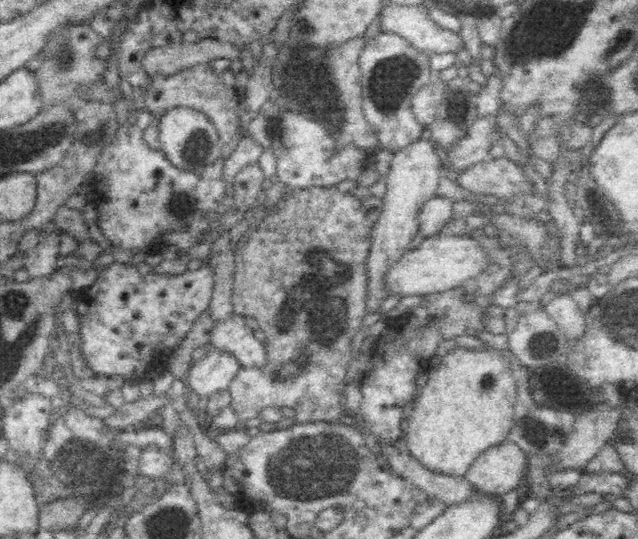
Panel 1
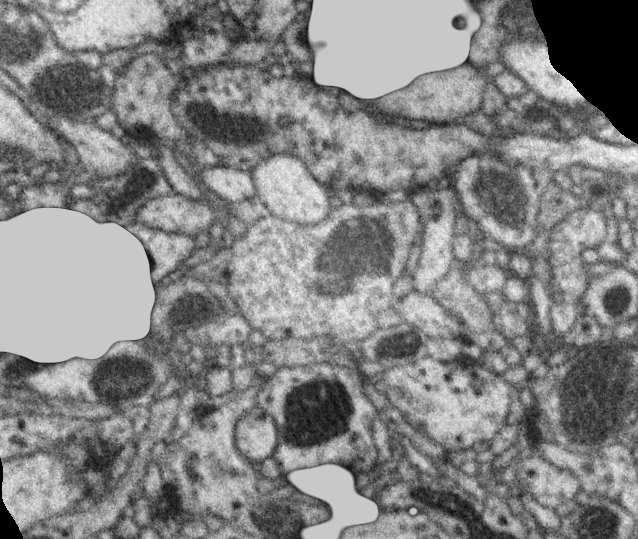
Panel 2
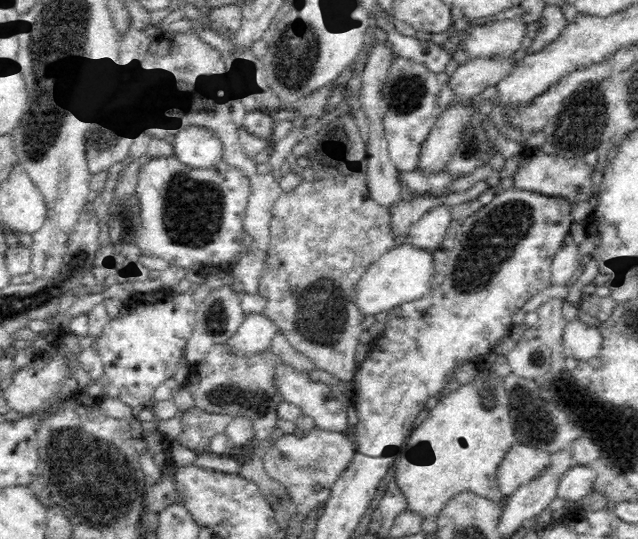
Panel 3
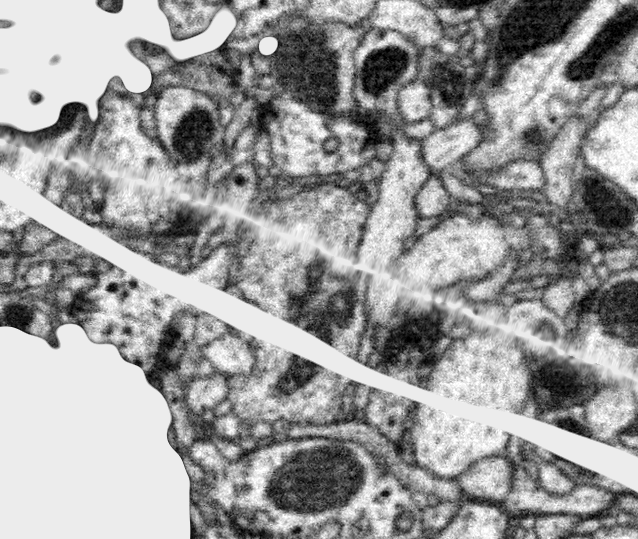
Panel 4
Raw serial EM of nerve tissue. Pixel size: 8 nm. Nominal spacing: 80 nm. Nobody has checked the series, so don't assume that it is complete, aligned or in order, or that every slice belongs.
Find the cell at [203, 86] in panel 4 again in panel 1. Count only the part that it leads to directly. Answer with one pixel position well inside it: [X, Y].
[200, 87]

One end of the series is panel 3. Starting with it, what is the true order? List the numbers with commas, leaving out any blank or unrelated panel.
3, 2, 1, 4

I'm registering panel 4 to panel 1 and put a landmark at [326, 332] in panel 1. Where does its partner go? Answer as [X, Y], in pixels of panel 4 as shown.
[335, 325]

